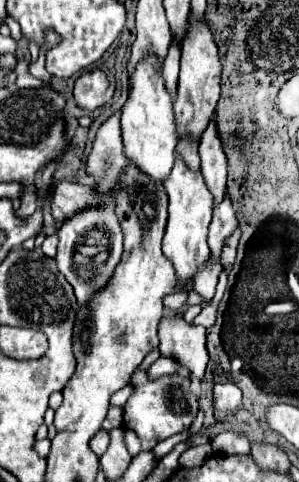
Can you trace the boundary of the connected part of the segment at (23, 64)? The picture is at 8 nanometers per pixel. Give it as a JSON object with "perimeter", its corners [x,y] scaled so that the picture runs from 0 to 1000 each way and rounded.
{"perimeter":[[[60,124],[60,137],[54,137],[54,178],[60,183],[134,183],[147,178],[147,170],[134,162],[114,162],[94,145],[100,129],[94,124]]]}

